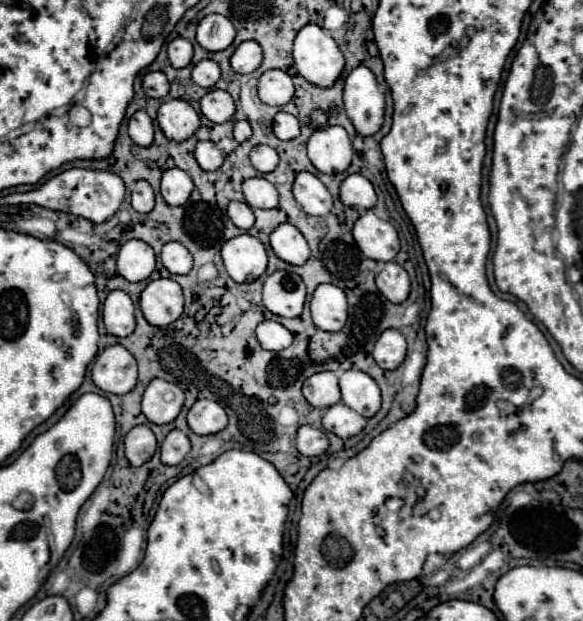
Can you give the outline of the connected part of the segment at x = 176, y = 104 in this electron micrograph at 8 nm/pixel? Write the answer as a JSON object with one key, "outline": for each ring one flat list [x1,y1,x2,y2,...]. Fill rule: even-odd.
{"outline":[[169,99,159,107,157,123,171,141,187,141,199,129,199,115,187,101]]}

